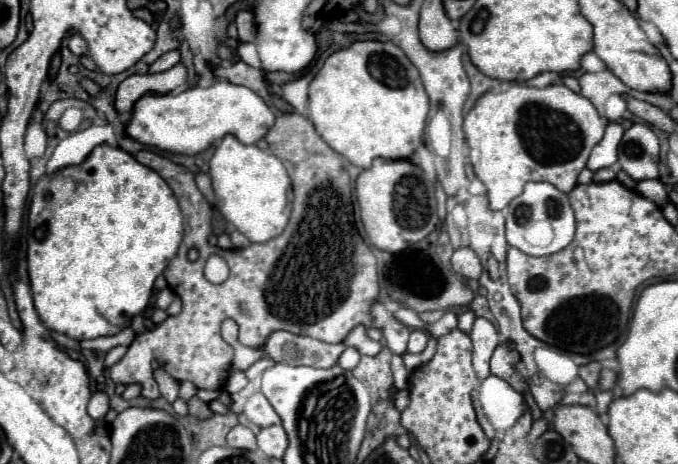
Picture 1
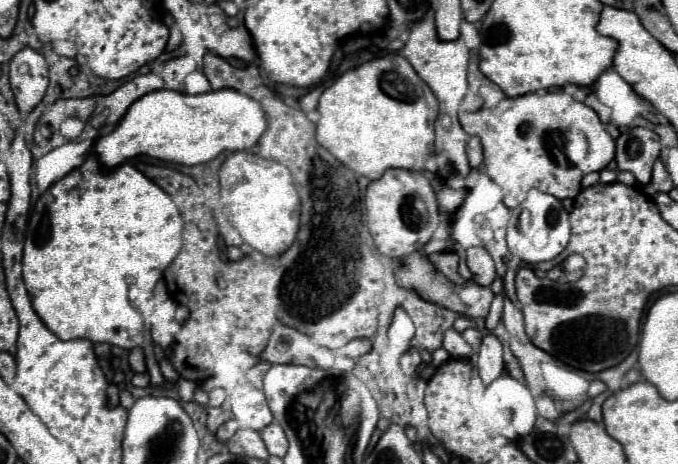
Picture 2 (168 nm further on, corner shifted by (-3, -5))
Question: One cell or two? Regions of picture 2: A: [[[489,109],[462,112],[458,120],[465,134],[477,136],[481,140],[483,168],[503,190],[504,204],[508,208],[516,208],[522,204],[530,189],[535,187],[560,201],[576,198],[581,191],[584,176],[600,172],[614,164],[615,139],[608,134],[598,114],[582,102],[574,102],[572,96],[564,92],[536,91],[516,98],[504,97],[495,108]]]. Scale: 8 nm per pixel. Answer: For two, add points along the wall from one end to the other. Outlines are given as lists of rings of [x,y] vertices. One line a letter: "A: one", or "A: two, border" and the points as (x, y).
A: one

